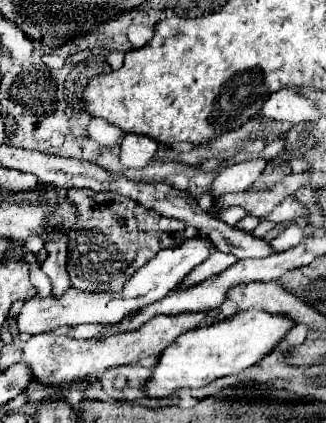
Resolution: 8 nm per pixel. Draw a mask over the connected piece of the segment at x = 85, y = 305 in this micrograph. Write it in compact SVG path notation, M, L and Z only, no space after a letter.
M208 237L186 239L178 247L164 249L154 259L150 259L142 269L138 269L134 277L118 293L82 293L80 289L70 287L62 297L48 295L44 299L30 299L24 303L18 315L18 331L38 335L38 333L54 331L56 327L64 327L64 325L76 327L80 323L104 323L104 325L118 323L128 313L142 309L154 301L160 301L162 297L166 297L166 293L176 289L182 283L182 279L210 255L210 249L212 249L212 243Z

